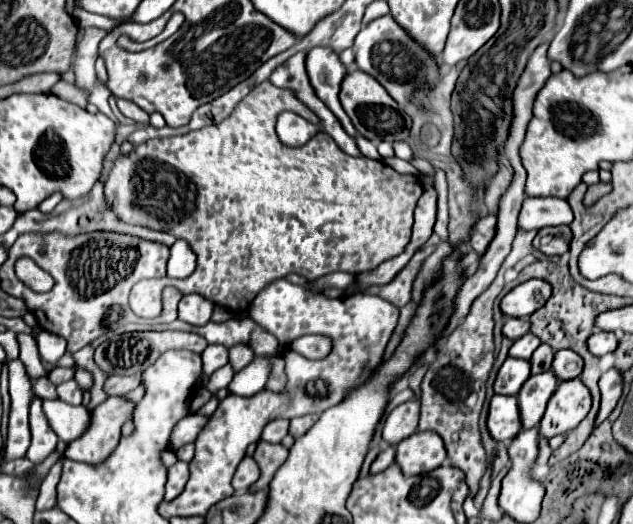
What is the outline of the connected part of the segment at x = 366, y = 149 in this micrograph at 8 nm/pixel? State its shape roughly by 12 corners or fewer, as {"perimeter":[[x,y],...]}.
{"perimeter":[[325,47],[307,53],[317,97],[333,111],[361,155],[381,159],[341,109],[339,85],[347,69]]}

